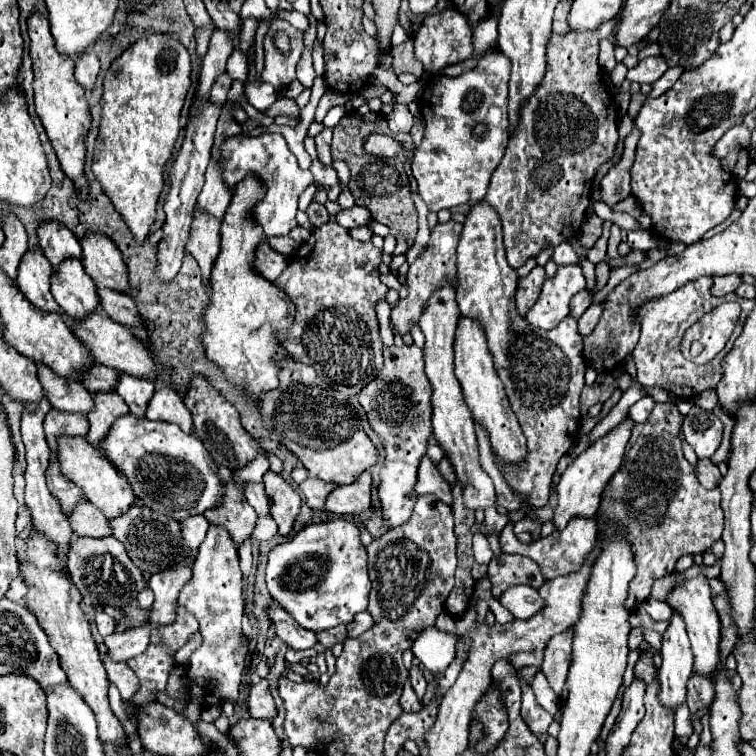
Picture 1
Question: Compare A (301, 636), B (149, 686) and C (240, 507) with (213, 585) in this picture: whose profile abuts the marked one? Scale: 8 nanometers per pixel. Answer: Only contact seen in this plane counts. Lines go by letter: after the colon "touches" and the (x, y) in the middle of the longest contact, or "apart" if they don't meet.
A: apart
B: touches (191, 615)
C: touches (226, 532)

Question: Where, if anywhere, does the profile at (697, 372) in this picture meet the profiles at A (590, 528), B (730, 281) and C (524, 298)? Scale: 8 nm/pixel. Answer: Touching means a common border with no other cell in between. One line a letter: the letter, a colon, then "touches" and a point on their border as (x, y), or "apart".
A: apart
B: touches (715, 294)
C: apart

